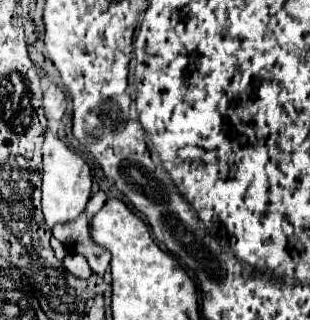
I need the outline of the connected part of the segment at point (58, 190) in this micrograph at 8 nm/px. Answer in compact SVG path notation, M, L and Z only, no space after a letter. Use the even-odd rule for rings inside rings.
M51 127L45 129L45 141L43 141L43 215L49 227L53 227L55 223L65 223L71 221L75 217L79 217L79 213L85 211L85 205L89 201L91 195L91 173L89 173L89 165L85 163L85 159L75 153L73 149L69 149L57 135L57 131L53 131Z

